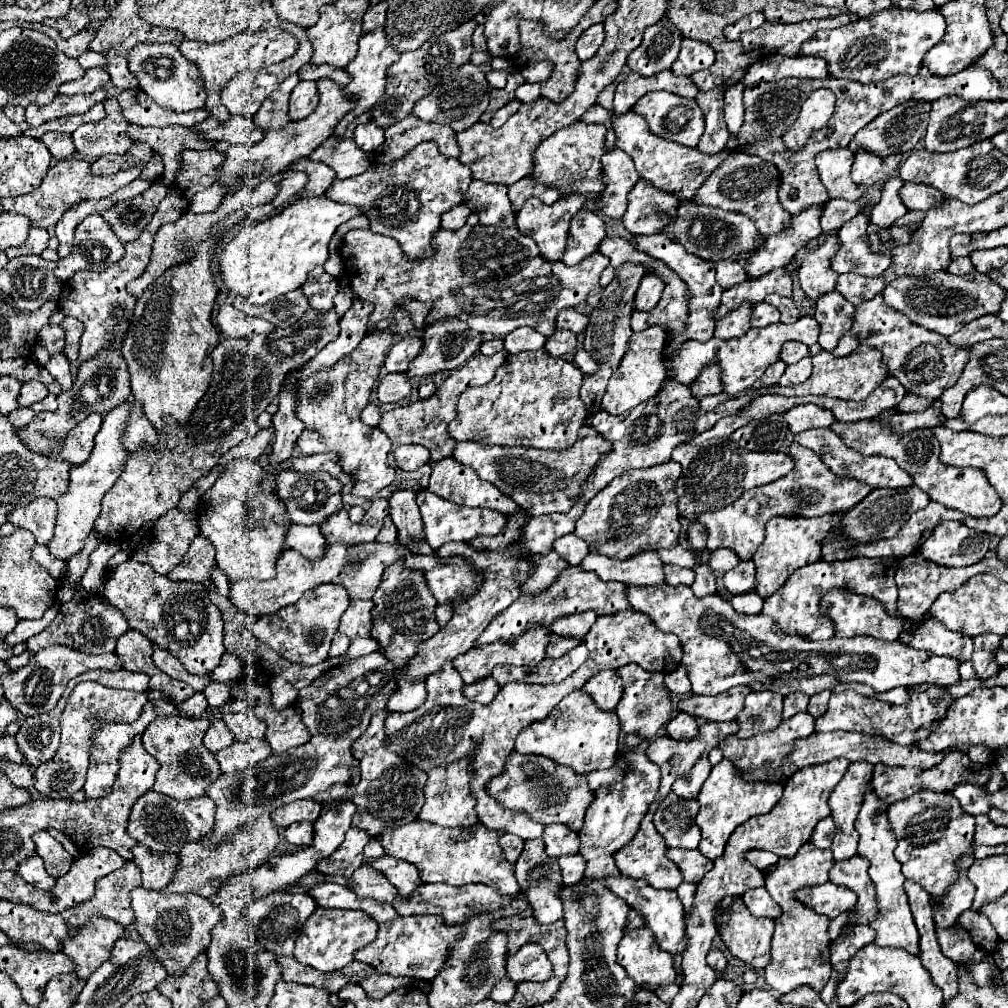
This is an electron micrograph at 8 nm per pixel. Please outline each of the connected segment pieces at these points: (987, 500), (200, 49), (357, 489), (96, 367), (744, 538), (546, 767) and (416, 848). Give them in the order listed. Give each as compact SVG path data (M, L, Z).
M835 421L831 429L855 451L863 455L883 455L883 457L893 457L901 469L909 473L911 465L911 475L915 479L915 485L925 489L931 497L931 501L945 503L963 513L969 513L973 517L993 517L1001 509L1001 499L991 489L985 473L975 467L949 467L939 459L939 441L935 439L931 429L915 429L909 433L893 433L887 423L881 421L855 421L855 423L841 423Z
M271 27L271 29L265 29L265 31L259 31L259 33L253 33L253 31L241 31L241 33L235 33L233 37L229 39L223 39L223 41L217 41L217 43L205 43L205 41L189 41L189 39L183 39L181 45L179 45L179 51L199 67L201 71L201 77L203 77L203 83L205 83L205 93L207 93L207 99L205 99L205 109L209 111L211 117L215 117L219 123L225 123L231 115L227 111L227 107L223 107L221 99L219 99L219 93L223 89L223 85L239 71L245 71L245 69L261 69L261 67L269 67L269 65L275 65L275 63L281 63L289 57L295 55L295 51L299 49L299 41L285 29L281 27Z
M391 331L367 333L353 353L341 357L335 365L323 367L309 375L301 383L297 395L295 415L305 423L303 435L297 443L299 449L303 451L303 455L337 451L343 469L355 475L353 495L361 497L373 497L377 491L381 491L395 479L395 469L391 469L387 463L391 441L387 439L387 435L381 435L381 431L375 431L375 427L369 427L359 419L361 411L369 403L371 387L379 377L383 359L391 349L391 343Z
M103 347L93 359L87 359L87 363L83 363L79 367L71 391L57 395L57 401L59 401L57 411L39 413L25 429L19 431L19 437L29 445L31 451L41 453L45 457L53 457L53 455L57 455L61 445L51 441L49 437L63 437L71 431L71 427L75 427L79 421L83 421L91 411L109 413L113 407L125 403L129 397L131 397L129 371L127 371L127 363L121 355L121 349Z
M793 443L789 447L789 455L795 459L795 471L791 475L785 475L783 479L775 483L767 483L767 487L755 487L747 493L743 493L737 503L725 509L717 509L711 513L699 515L699 523L703 523L709 531L709 541L707 549L731 549L737 553L739 561L749 561L753 559L753 553L765 539L765 525L769 519L775 515L783 517L821 517L827 513L839 513L839 511L849 511L855 507L859 501L863 501L873 487L869 487L863 481L833 475L827 465L821 461L821 455L815 455L815 451L807 447L799 447Z
M513 753L505 763L505 773L491 779L489 795L499 799L507 809L521 809L531 815L537 823L551 825L561 823L571 831L579 831L583 827L583 813L593 801L593 793L587 787L587 777L575 775L569 767L559 767L549 759L539 755L519 755Z
M413 821L403 827L387 827L383 835L377 837L377 841L383 845L385 855L391 855L395 859L403 859L413 863L419 869L419 879L423 883L447 883L447 885L461 886L465 883L487 883L495 889L519 889L517 879L513 875L513 865L503 857L503 849L499 845L499 837L505 831L489 831L481 823L473 827L441 827L429 821Z

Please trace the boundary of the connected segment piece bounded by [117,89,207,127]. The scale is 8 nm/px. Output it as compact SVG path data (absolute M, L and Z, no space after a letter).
M139 89L121 91L117 101L121 105L123 117L129 123L141 125L141 127L167 127L167 125L193 127L193 125L201 123L203 119L207 119L205 109L193 109L187 113L167 111L165 107L157 105L153 99L143 95L143 91L139 91Z

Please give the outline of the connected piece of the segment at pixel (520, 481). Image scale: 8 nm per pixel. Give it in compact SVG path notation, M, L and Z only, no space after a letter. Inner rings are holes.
M589 425L579 429L579 439L567 451L543 451L529 447L483 447L479 443L461 443L461 451L453 457L463 465L477 471L483 481L493 483L503 495L511 497L529 515L539 517L547 513L567 513L579 495L583 493L583 483L593 473L599 459L611 451L611 443L603 439L599 431Z

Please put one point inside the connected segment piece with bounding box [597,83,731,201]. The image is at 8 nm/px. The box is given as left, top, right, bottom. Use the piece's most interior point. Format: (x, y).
(668, 166)

